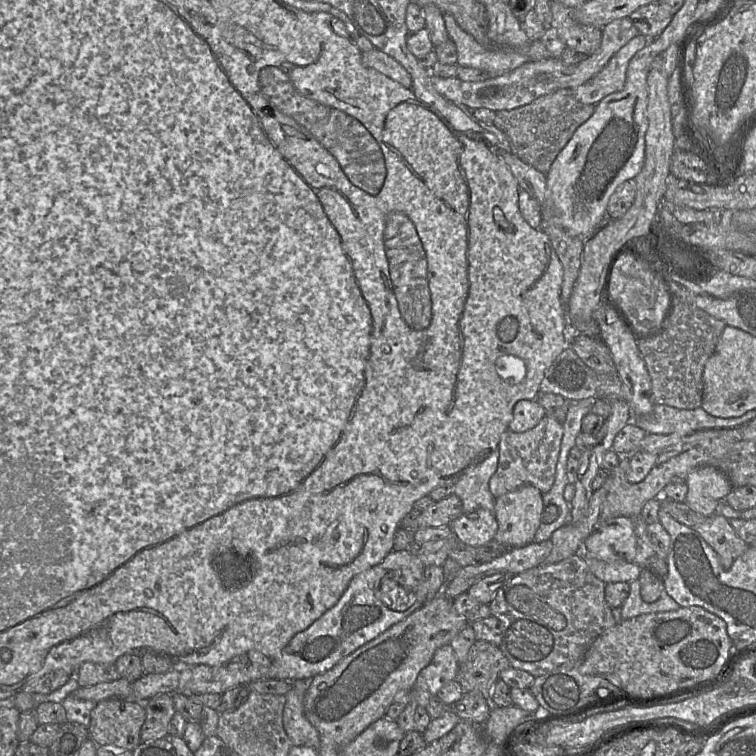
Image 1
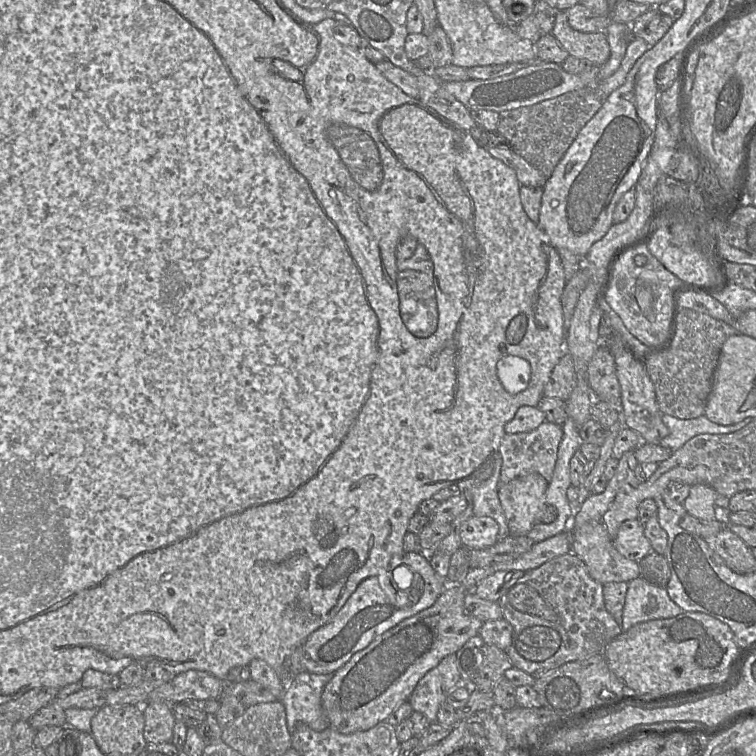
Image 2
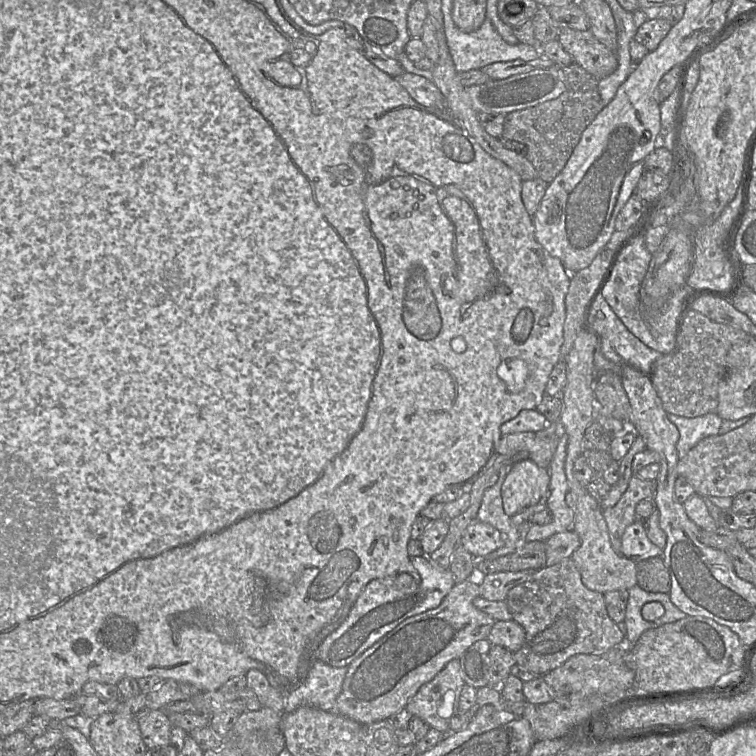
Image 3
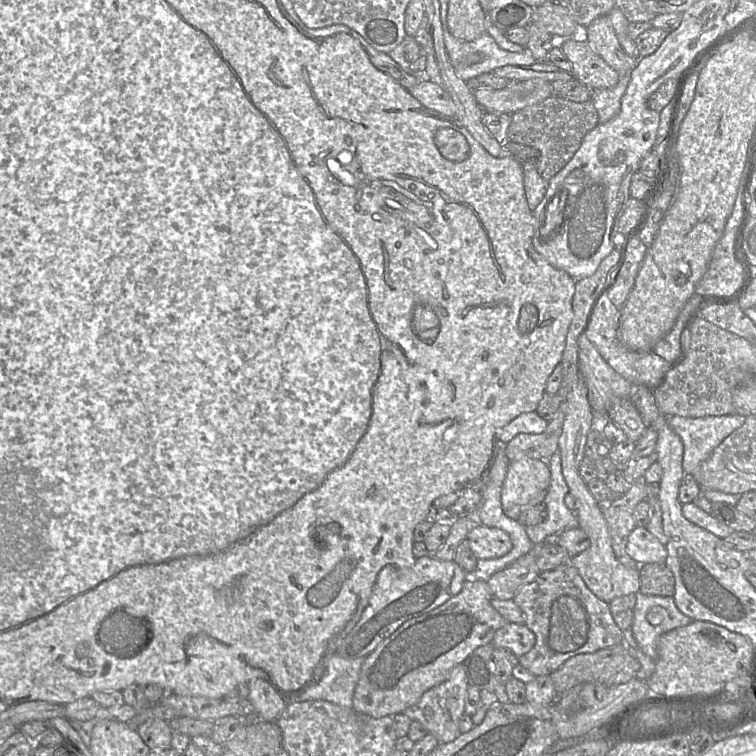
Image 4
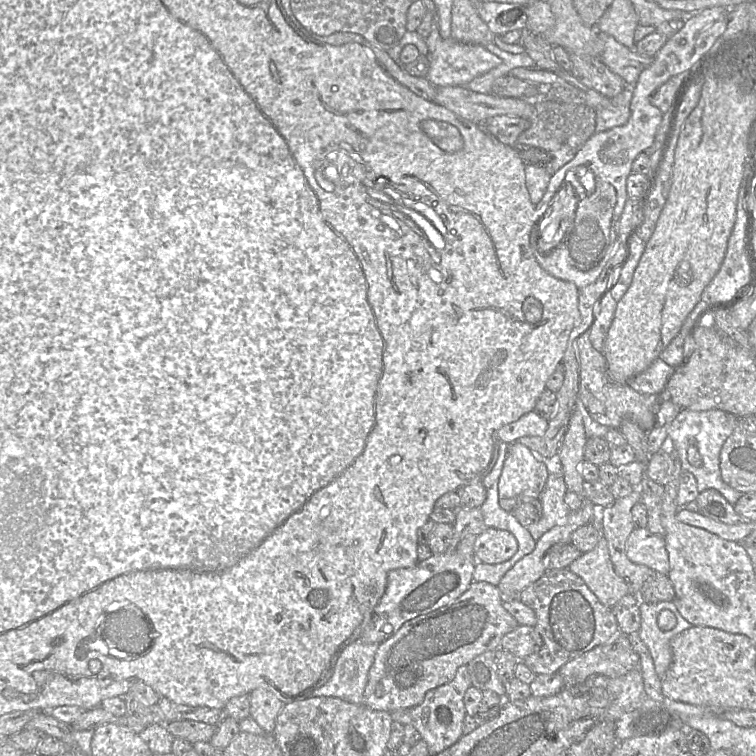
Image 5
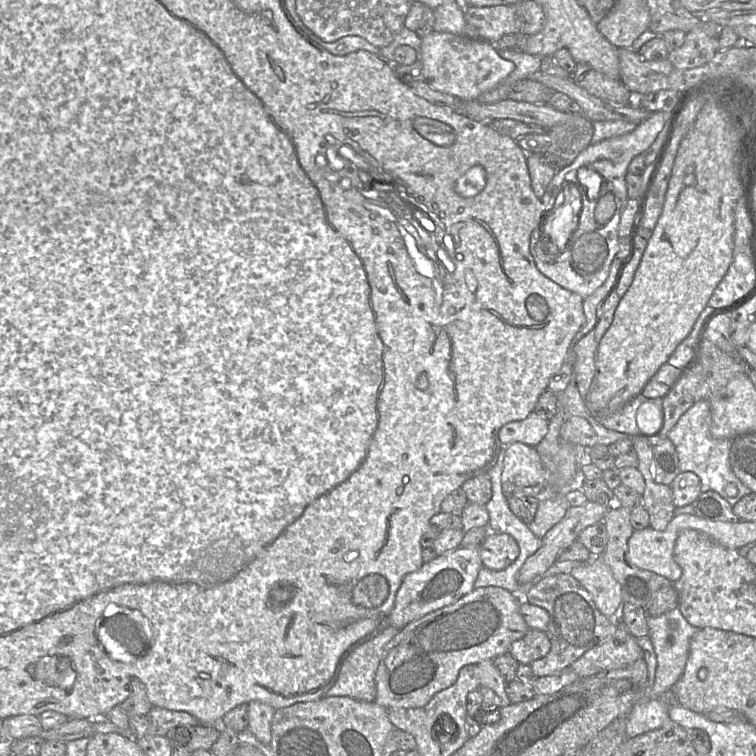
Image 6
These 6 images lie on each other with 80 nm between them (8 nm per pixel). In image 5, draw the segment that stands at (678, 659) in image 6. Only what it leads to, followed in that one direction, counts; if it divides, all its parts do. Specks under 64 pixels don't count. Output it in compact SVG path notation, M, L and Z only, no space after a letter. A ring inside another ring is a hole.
M640 601L639 609L641 626L638 635L650 651L656 674L662 678L672 663L671 640L692 625L679 613L673 601L653 604ZM662 610L668 610L676 617L676 625L670 630L662 630L657 624Z

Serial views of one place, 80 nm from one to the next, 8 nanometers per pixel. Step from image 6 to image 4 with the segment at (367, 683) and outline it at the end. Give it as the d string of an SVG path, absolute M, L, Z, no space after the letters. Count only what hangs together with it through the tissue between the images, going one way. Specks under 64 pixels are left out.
M334 653L327 659L319 682L306 689L293 702L324 700L351 708L363 661L364 658L350 659Z

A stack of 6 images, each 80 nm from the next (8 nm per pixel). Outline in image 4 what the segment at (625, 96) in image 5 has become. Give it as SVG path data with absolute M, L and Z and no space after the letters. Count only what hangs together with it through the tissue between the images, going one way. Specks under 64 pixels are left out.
M630 74L619 75L618 83L611 88L593 90L593 104L598 112L598 123L604 124L621 110L621 100L630 81Z

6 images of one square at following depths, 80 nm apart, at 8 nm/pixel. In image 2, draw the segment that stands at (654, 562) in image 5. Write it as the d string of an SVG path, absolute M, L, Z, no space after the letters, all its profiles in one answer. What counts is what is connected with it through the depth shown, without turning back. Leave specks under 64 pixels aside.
M637 519L621 524L613 546L621 555L636 562L654 552L645 536L644 526Z

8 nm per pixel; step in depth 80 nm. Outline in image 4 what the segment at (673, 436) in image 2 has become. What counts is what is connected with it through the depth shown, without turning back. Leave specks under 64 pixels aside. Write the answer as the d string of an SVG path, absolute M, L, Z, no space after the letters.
M738 414L705 416L699 418L687 418L681 416L667 417L668 423L673 431L683 442L683 470L691 474L700 485L700 467L709 459L714 449L733 431L740 428L747 417Z

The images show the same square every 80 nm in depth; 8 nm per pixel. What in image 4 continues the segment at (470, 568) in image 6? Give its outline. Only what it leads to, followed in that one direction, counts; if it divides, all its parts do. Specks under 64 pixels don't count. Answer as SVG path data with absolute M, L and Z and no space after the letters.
M433 555L416 559L411 568L385 566L377 576L373 592L358 622L350 631L339 634L335 653L344 658L365 658L406 621L430 612L457 595L466 578L467 574L454 560L442 561Z

